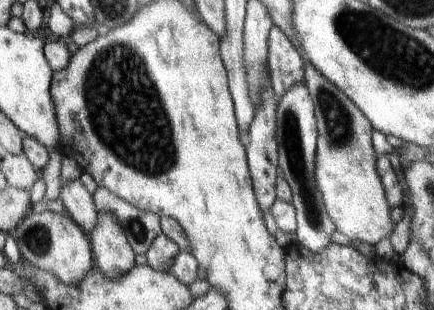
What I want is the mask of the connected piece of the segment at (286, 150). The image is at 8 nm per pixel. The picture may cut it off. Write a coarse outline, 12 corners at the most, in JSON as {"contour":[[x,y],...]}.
{"contour":[[305,83],[277,104],[280,174],[297,241],[318,255],[336,233],[315,179],[318,127]]}

